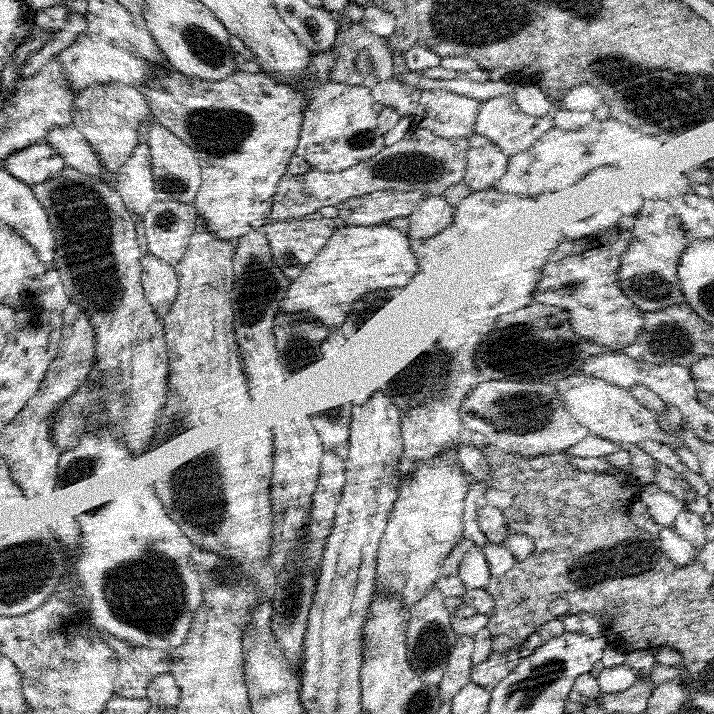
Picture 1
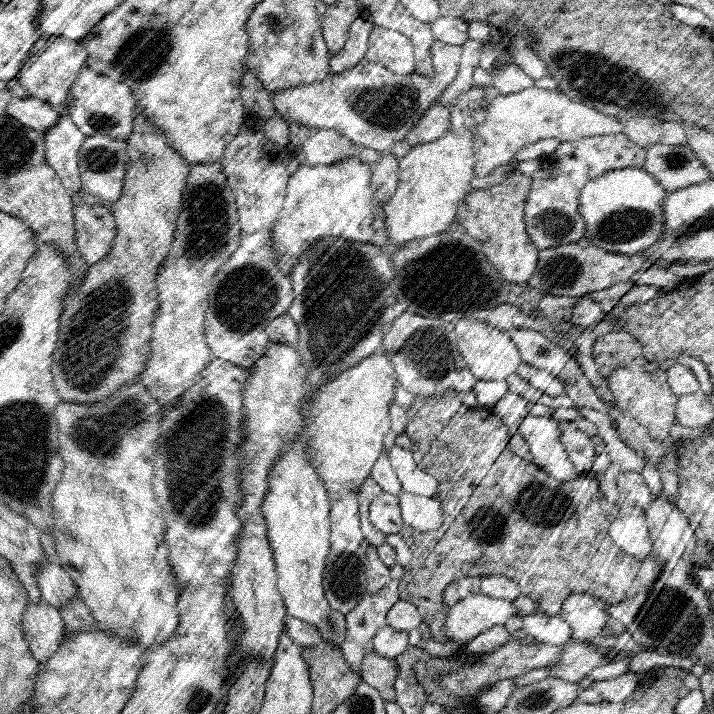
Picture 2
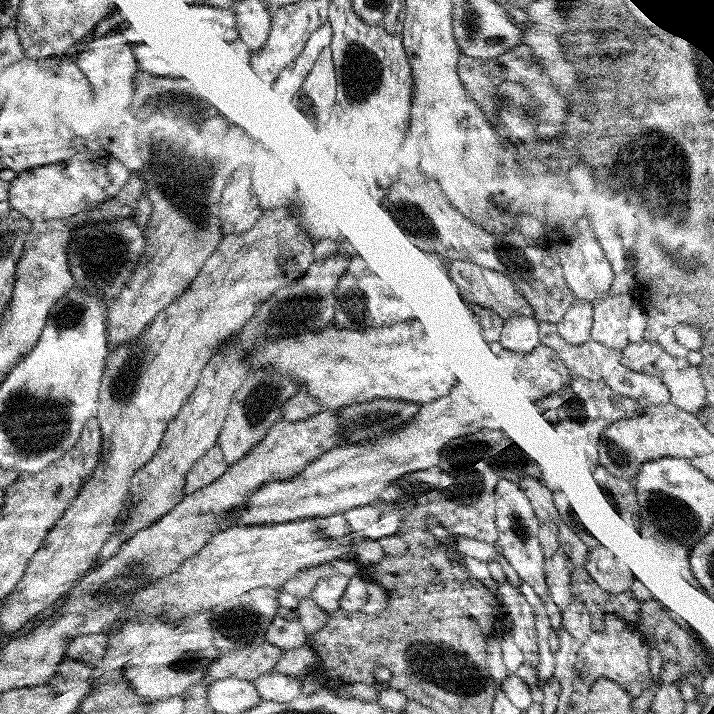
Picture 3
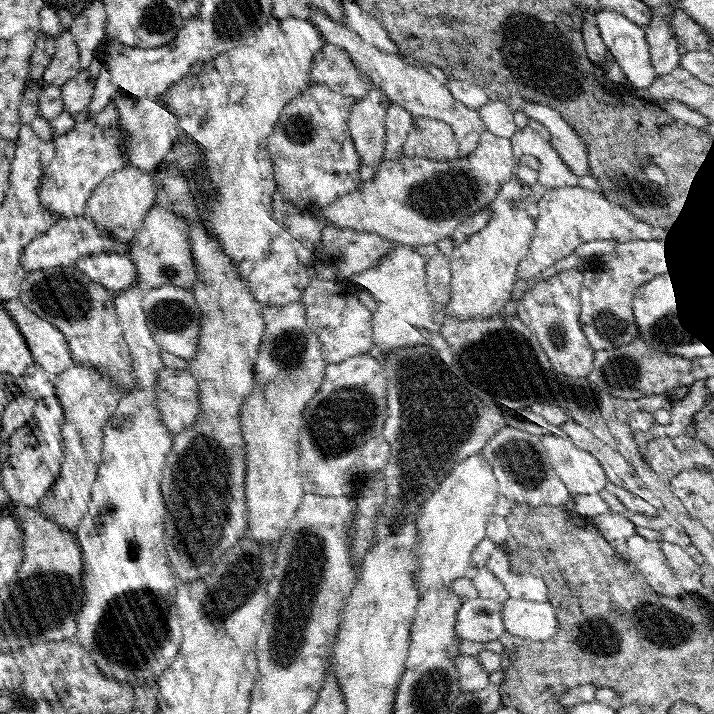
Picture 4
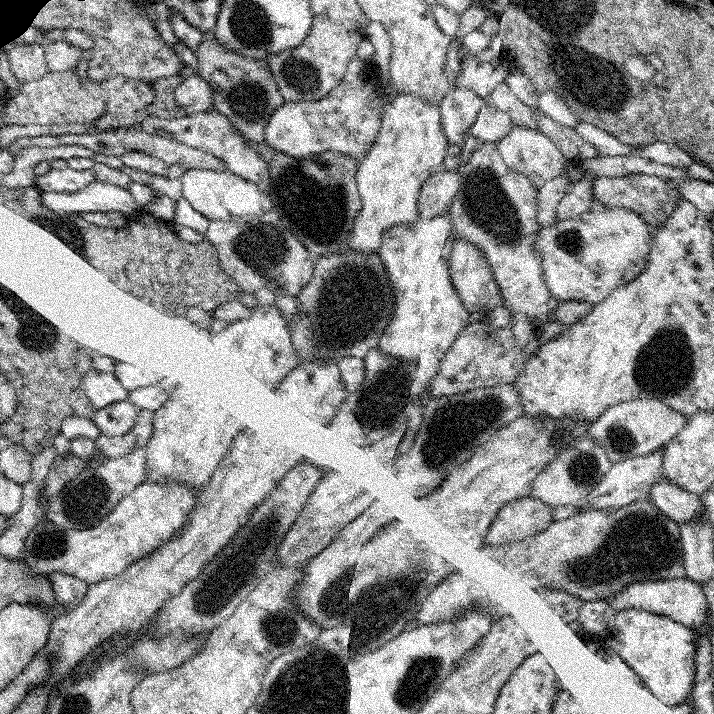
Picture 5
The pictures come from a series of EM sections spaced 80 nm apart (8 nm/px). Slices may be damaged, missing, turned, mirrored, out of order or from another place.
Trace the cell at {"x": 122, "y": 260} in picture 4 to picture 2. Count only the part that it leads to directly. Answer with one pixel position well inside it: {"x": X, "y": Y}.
{"x": 32, "y": 112}

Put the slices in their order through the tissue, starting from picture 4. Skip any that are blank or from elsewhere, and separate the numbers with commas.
4, 2, 5, 1, 3

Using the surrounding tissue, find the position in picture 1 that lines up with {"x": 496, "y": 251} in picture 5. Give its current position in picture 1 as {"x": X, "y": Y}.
{"x": 382, "y": 185}

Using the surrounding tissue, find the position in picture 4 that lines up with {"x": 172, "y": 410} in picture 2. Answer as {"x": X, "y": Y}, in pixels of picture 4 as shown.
{"x": 278, "y": 569}

